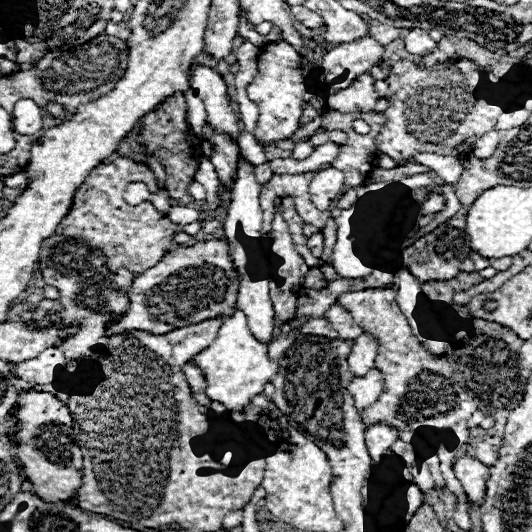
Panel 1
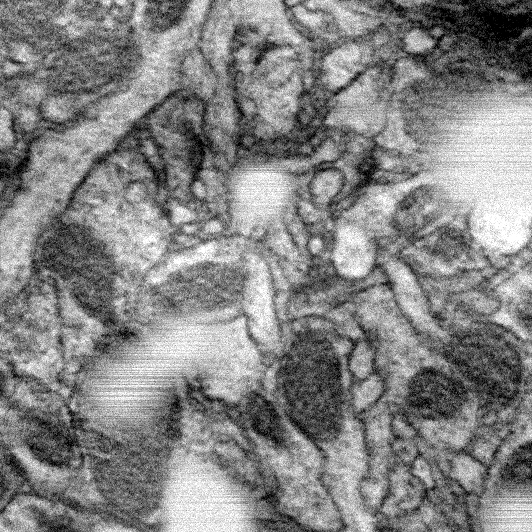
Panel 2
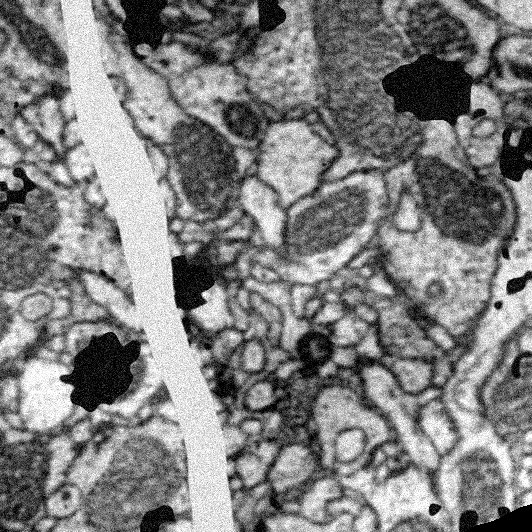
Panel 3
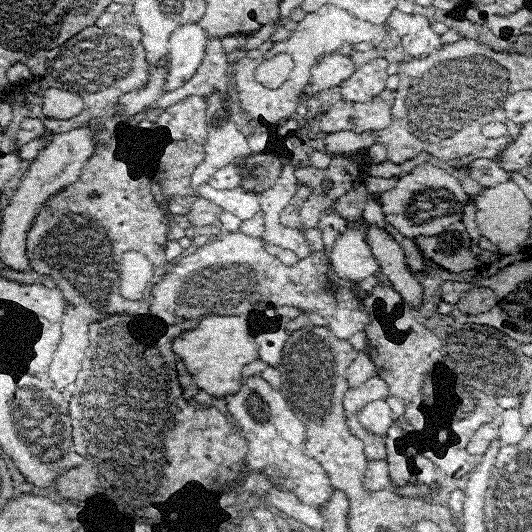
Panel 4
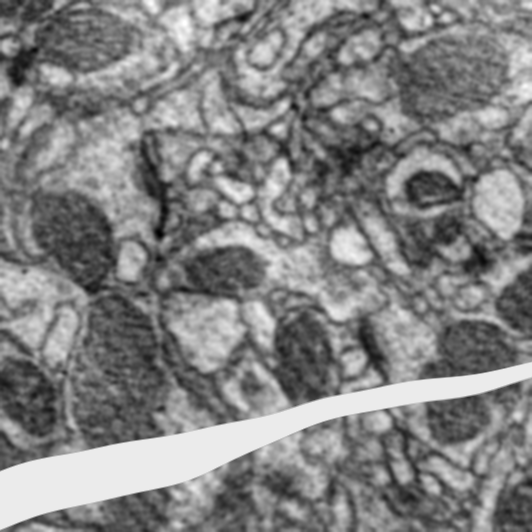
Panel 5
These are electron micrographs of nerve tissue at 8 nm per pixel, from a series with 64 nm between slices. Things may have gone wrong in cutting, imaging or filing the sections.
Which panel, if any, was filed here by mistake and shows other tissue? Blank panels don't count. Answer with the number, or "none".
none

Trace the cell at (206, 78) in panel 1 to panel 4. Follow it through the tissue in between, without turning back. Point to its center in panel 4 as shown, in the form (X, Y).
(188, 43)

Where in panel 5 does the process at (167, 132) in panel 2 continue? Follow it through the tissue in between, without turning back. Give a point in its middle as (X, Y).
(175, 148)

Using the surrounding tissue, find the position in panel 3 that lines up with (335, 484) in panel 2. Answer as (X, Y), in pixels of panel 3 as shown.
(148, 78)

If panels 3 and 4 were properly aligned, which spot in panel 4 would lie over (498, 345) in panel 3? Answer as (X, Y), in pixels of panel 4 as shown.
(100, 117)

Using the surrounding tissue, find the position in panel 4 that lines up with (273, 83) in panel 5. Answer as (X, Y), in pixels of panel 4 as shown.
(280, 103)

